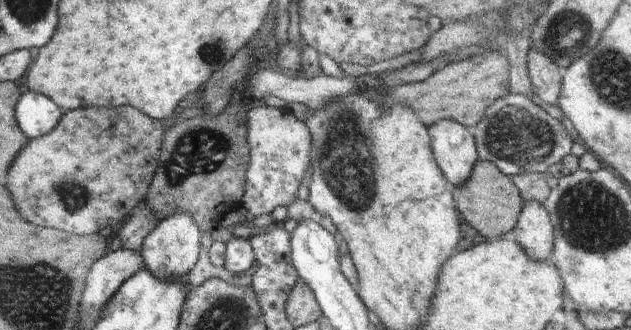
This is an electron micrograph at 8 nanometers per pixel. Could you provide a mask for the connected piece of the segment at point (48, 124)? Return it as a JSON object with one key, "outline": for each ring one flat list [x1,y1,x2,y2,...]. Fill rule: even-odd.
{"outline":[[32,91,23,94,16,106,16,120,29,139,48,134,58,124,63,113,49,96]]}

